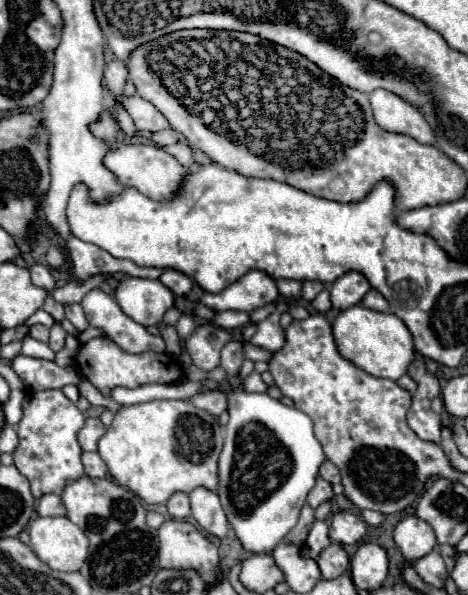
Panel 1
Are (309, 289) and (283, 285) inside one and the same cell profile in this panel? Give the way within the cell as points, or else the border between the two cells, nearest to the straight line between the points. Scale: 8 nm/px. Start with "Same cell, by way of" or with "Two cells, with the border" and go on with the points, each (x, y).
Two cells, with the border (300, 300), (302, 291), (302, 281)

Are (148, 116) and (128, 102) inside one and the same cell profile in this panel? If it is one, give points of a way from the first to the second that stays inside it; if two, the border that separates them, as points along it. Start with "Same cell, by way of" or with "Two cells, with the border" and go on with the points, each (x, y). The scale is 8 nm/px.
Same cell, by way of (138, 108)

